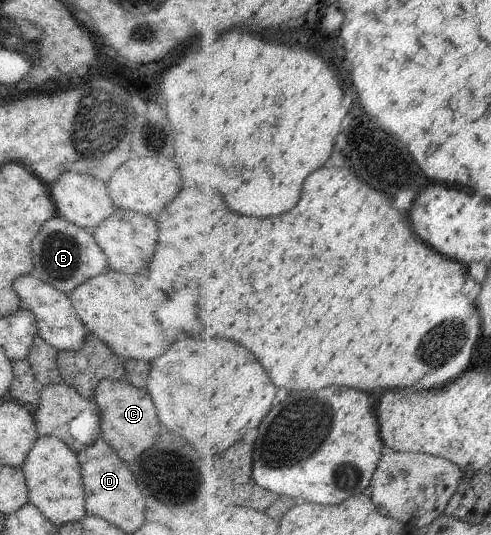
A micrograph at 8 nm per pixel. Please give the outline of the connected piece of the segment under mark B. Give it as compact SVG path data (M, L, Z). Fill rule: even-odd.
M54 216L46 221L34 237L31 248L34 262L31 273L65 294L70 295L89 279L108 271L106 254L95 242L92 232L62 217Z

